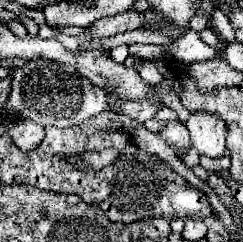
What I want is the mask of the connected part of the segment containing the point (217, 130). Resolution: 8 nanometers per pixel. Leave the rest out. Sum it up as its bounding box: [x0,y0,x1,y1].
[186,112,226,158]

